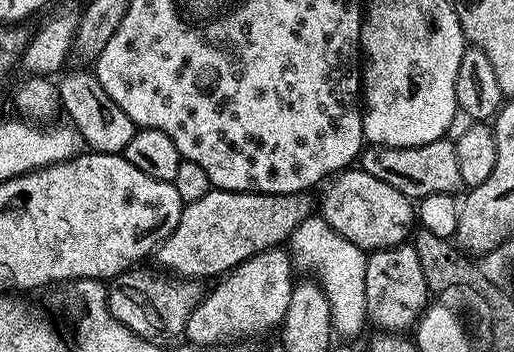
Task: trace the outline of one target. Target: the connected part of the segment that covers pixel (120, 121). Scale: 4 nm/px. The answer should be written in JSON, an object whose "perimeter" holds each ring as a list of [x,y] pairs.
{"perimeter":[[[77,69],[74,73],[65,71],[60,74],[57,81],[57,90],[61,96],[61,109],[66,113],[68,120],[73,127],[81,134],[84,144],[88,146],[94,153],[120,153],[124,154],[127,143],[135,132],[135,126],[131,118],[127,115],[127,111],[123,111],[123,107],[119,107],[119,103],[115,103],[115,99],[111,99],[111,95],[107,95],[107,91],[103,91],[103,83],[99,83],[96,72],[89,71],[84,73],[83,70]]]}

